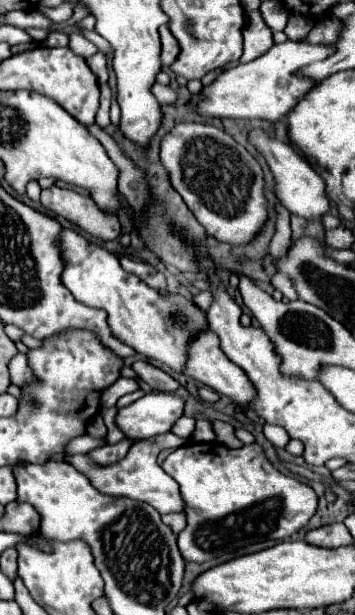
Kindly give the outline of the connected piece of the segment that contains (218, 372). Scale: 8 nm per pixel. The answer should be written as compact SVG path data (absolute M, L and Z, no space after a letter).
M207 329L207 333L201 333L201 337L195 337L195 341L189 345L189 361L187 361L187 369L183 371L185 375L201 381L203 385L207 385L209 389L227 395L233 403L249 409L251 401L255 399L257 391L255 385L251 385L251 381L247 381L247 375L243 373L243 369L239 369L237 365L231 365L231 361L227 361L227 357L223 357L223 351L219 349L219 339L215 337L215 333L211 333L211 329Z

